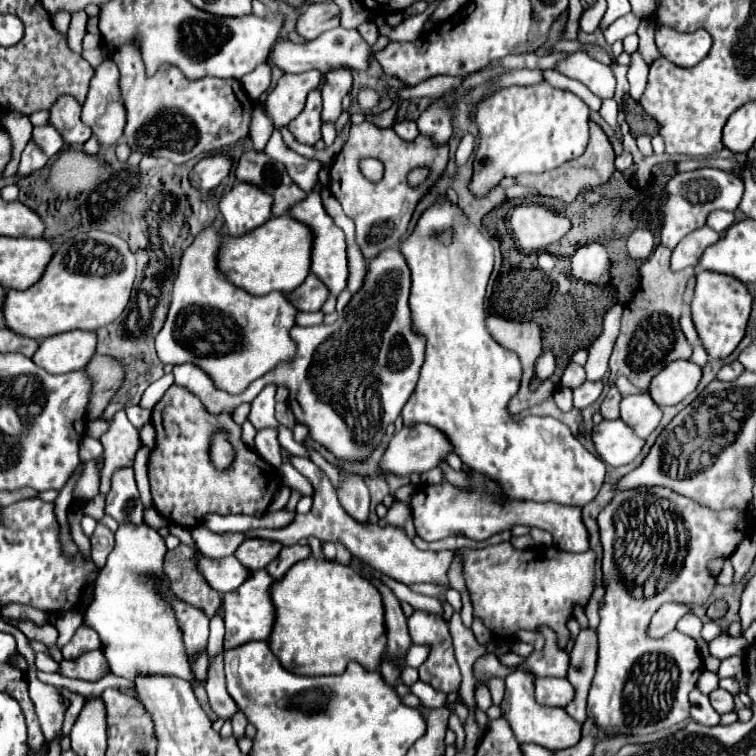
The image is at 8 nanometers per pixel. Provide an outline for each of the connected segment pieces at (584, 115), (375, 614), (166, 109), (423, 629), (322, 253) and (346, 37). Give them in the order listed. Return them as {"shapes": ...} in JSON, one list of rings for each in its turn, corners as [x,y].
{"shapes":[[[[547,82],[531,86],[509,86],[477,104],[477,128],[479,136],[477,148],[473,152],[473,182],[469,188],[475,196],[483,196],[505,176],[515,178],[519,174],[543,174],[573,158],[579,158],[589,142],[589,106],[573,92],[553,88]]],[[[305,558],[301,560],[301,564],[295,564],[281,580],[273,584],[269,596],[275,606],[275,624],[267,642],[271,652],[279,658],[281,666],[287,672],[301,676],[341,674],[351,660],[361,662],[369,670],[375,670],[379,666],[387,646],[381,594],[377,592],[373,582],[357,576],[351,566],[343,566],[325,558]]],[[[137,42],[119,46],[113,62],[121,72],[121,98],[127,108],[125,140],[131,150],[185,164],[199,154],[219,150],[249,136],[251,100],[239,80],[211,76],[185,80],[181,70],[169,64],[159,66],[153,76],[147,76]]],[[[415,610],[413,616],[409,618],[409,634],[411,634],[413,644],[429,646],[429,656],[419,666],[419,672],[421,672],[419,678],[439,692],[445,692],[445,694],[457,692],[459,684],[461,684],[461,672],[459,672],[459,666],[457,666],[457,660],[453,654],[453,644],[451,644],[451,636],[447,630],[447,622],[435,614],[425,612],[425,610]]],[[[309,192],[301,202],[297,202],[289,216],[293,216],[297,222],[309,226],[313,234],[313,248],[311,248],[311,272],[329,288],[333,296],[339,296],[339,292],[347,286],[347,254],[345,254],[345,234],[341,228],[335,226],[331,216],[325,212],[321,204],[319,192]]],[[[333,28],[325,34],[321,34],[319,38],[305,42],[305,44],[297,44],[291,40],[281,40],[275,42],[269,50],[267,56],[267,64],[277,66],[281,72],[285,74],[299,74],[299,72],[307,72],[307,70],[321,70],[323,74],[329,72],[329,68],[347,64],[349,68],[357,68],[357,70],[365,70],[367,68],[367,60],[371,56],[371,48],[365,44],[365,40],[359,36],[357,30],[345,30],[345,28]]]]}

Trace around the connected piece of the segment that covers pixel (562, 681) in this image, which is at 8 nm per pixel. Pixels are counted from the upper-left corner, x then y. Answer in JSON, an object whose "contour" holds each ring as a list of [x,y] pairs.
{"contour":[[[537,678],[535,700],[543,706],[567,706],[573,700],[573,686],[567,678]]]}

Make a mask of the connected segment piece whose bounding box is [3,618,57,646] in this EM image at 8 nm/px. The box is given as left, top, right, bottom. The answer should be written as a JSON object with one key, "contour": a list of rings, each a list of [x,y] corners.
{"contour":[[[3,618],[7,624],[19,628],[29,640],[37,640],[37,642],[43,642],[45,646],[51,646],[57,642],[57,630],[49,624],[49,622],[43,622],[43,624],[35,624],[33,620],[9,620],[9,618]]]}

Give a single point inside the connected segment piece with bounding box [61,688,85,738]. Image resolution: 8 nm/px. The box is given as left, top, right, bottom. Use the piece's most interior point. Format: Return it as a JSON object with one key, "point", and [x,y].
{"point":[75,702]}

